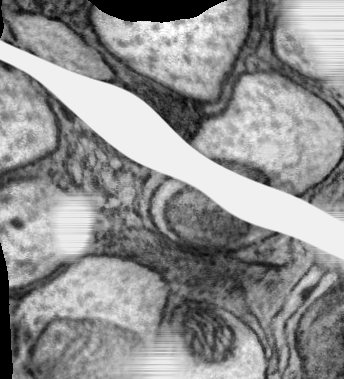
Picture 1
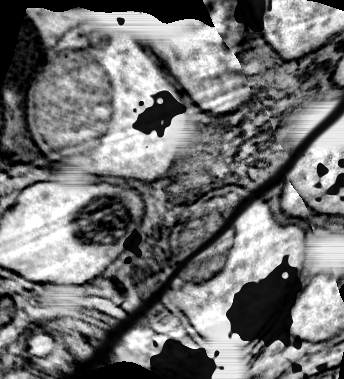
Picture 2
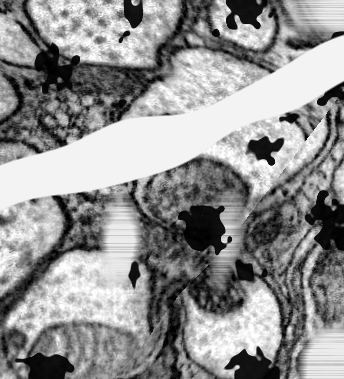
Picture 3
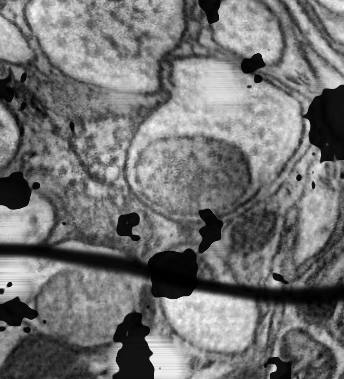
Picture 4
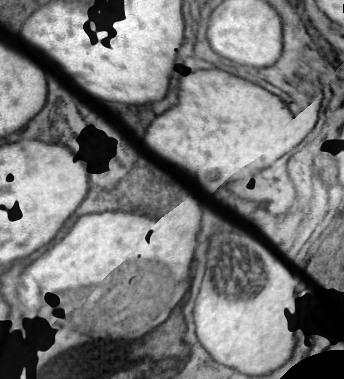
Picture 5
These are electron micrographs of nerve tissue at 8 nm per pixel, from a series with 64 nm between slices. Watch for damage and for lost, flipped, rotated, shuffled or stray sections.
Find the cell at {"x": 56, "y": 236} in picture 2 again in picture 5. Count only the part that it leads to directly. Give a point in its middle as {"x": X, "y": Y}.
{"x": 246, "y": 305}

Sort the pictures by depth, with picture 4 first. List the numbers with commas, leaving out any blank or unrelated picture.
4, 2, 3, 1, 5

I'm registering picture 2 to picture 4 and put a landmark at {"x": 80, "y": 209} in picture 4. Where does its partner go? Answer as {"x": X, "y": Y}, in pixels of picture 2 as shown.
{"x": 214, "y": 132}

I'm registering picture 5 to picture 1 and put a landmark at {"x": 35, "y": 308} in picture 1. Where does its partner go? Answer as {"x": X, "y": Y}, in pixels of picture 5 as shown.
{"x": 30, "y": 282}

